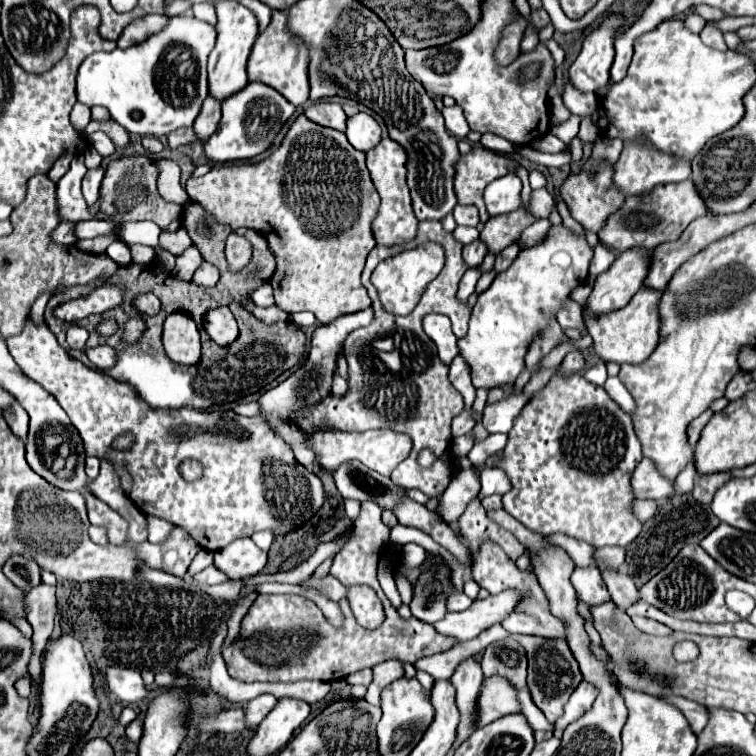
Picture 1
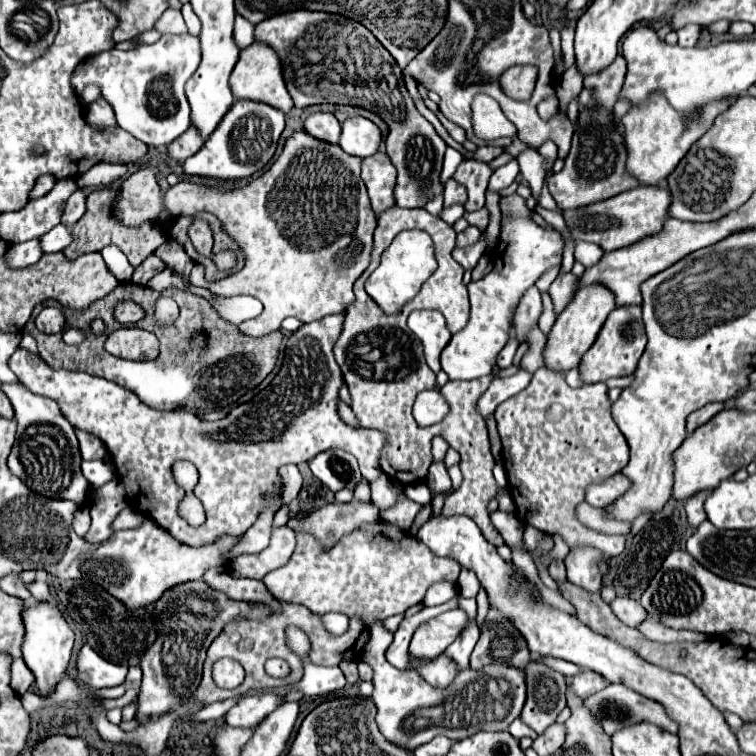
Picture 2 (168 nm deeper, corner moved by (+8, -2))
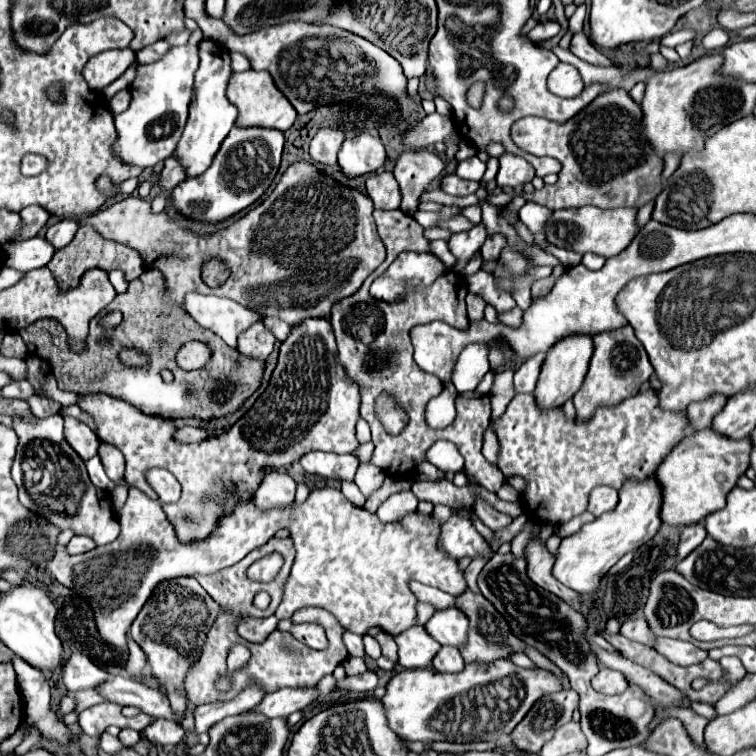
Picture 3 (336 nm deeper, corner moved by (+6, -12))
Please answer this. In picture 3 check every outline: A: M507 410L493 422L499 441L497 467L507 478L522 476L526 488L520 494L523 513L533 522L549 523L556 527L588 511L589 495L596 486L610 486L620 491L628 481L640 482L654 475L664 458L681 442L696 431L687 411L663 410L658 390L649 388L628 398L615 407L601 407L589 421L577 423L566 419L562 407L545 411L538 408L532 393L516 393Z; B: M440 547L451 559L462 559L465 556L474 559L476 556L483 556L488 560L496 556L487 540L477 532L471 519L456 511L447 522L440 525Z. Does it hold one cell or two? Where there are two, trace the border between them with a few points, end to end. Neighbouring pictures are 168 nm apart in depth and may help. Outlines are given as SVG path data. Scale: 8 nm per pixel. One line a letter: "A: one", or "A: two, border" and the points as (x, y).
A: one
B: one

